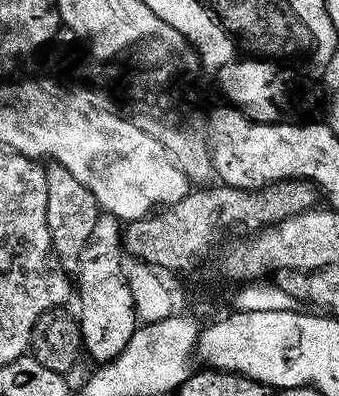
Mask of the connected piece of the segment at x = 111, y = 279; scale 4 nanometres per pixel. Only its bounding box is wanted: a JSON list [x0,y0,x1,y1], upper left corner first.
[76,214,138,363]

